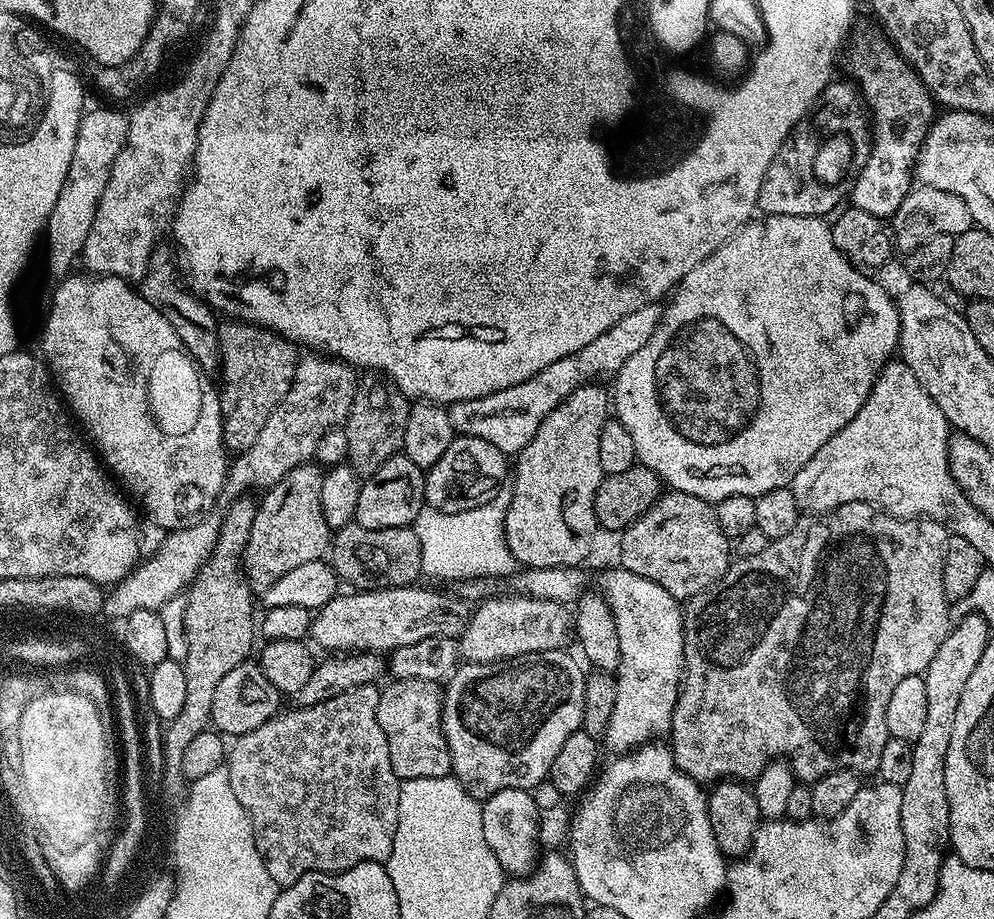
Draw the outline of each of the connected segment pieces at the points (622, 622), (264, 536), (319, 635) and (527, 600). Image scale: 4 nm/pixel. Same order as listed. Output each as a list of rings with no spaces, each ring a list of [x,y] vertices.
[[[615,566],[600,576],[599,591],[604,601],[614,614],[614,622],[618,626],[618,650],[620,665],[616,667],[614,677],[617,684],[617,698],[614,701],[613,713],[609,724],[602,735],[602,744],[612,754],[623,754],[655,741],[672,727],[672,715],[676,699],[680,693],[680,681],[684,674],[684,618],[681,605],[676,597],[671,596],[658,582],[650,582],[650,578],[642,578],[623,566]]]
[[[309,462],[290,470],[277,484],[263,493],[264,501],[261,499],[256,505],[254,526],[250,530],[248,544],[244,548],[242,567],[247,579],[257,589],[269,588],[282,574],[289,570],[295,570],[305,562],[325,559],[329,551],[333,529],[328,527],[326,518],[322,514],[322,482],[325,469],[315,462]]]
[[[420,587],[352,590],[349,596],[337,594],[325,608],[313,615],[311,639],[316,639],[324,648],[336,648],[332,650],[340,654],[391,654],[397,648],[414,646],[414,642],[422,642],[422,638],[430,638],[436,633],[455,633],[462,620],[448,612],[432,616],[432,592]]]
[[[496,594],[475,605],[476,613],[466,620],[458,636],[460,654],[465,661],[481,664],[509,660],[531,652],[563,649],[570,640],[570,612],[565,605],[533,596],[507,595]]]

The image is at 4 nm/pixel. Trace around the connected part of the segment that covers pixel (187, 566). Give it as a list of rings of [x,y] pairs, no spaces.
[[[200,518],[188,525],[187,528],[174,528],[167,533],[168,536],[160,544],[160,549],[143,562],[137,563],[134,571],[127,577],[126,584],[136,591],[136,596],[131,596],[130,593],[124,589],[124,586],[115,589],[116,597],[109,599],[106,604],[107,611],[112,611],[114,615],[119,618],[127,618],[130,613],[139,608],[155,608],[157,610],[163,609],[166,602],[177,599],[187,589],[188,585],[195,580],[196,575],[199,574],[200,568],[210,558],[212,551],[216,546],[216,540],[220,536],[220,525],[216,520],[204,520],[208,518]]]

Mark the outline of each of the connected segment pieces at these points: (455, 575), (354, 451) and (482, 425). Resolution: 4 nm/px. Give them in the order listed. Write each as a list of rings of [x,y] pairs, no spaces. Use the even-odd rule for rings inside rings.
[[[505,482],[496,496],[477,508],[446,514],[425,506],[415,522],[418,542],[422,546],[422,573],[440,580],[487,580],[496,576],[511,577],[518,565],[510,554],[504,537],[504,519],[512,497],[511,483]]]
[[[368,374],[356,385],[354,402],[350,406],[348,419],[342,427],[348,443],[347,463],[361,478],[372,476],[392,456],[404,447],[406,418],[410,411],[409,397],[405,396],[391,379],[380,374]]]
[[[659,303],[647,304],[642,310],[634,310],[626,318],[622,318],[606,334],[598,334],[590,346],[582,346],[574,354],[566,358],[558,358],[546,370],[526,378],[526,382],[518,382],[518,386],[506,386],[506,390],[498,390],[494,394],[486,394],[482,398],[460,400],[457,404],[447,405],[448,417],[453,429],[461,436],[473,436],[490,442],[490,446],[498,446],[505,454],[521,452],[534,438],[538,426],[567,396],[583,384],[603,381],[603,376],[615,377],[622,366],[635,352],[642,350],[646,342],[650,342],[650,334],[660,324],[662,308]]]

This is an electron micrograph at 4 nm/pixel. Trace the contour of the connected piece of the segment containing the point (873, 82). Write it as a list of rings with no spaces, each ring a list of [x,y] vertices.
[[[877,34],[861,52],[850,53],[848,68],[870,113],[873,135],[872,152],[852,183],[850,204],[852,200],[851,207],[865,217],[891,218],[914,187],[916,155],[932,128],[938,108],[922,78],[883,35]]]

